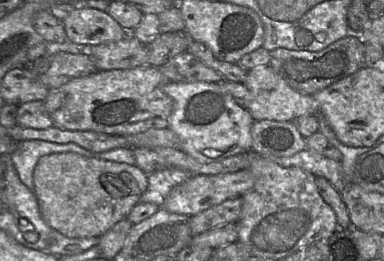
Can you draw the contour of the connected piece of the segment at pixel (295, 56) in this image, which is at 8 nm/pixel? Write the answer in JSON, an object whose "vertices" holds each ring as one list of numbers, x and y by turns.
{"vertices":[[348,34,316,52,276,48,270,51,269,55,268,66,277,75,294,90,312,96,367,66,364,57,363,38,357,34]]}

